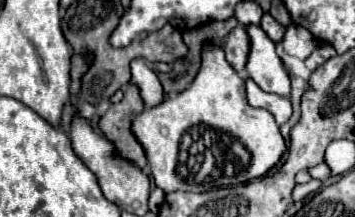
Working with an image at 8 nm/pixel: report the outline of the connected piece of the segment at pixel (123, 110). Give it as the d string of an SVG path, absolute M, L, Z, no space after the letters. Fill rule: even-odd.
M130 84L130 88L124 92L124 98L118 104L110 104L106 114L98 122L104 136L114 144L116 154L124 160L130 160L138 168L146 166L146 156L142 146L132 136L130 124L132 124L132 118L142 110L144 110L144 104L138 94L138 88Z

